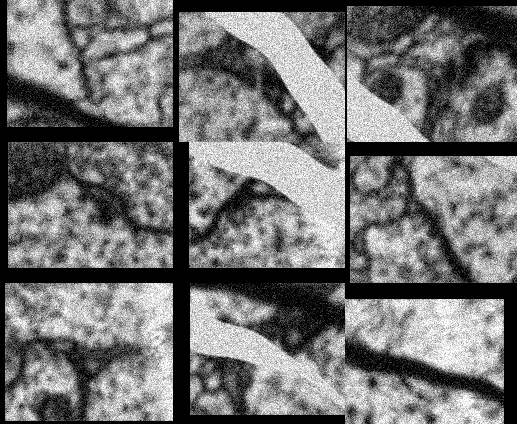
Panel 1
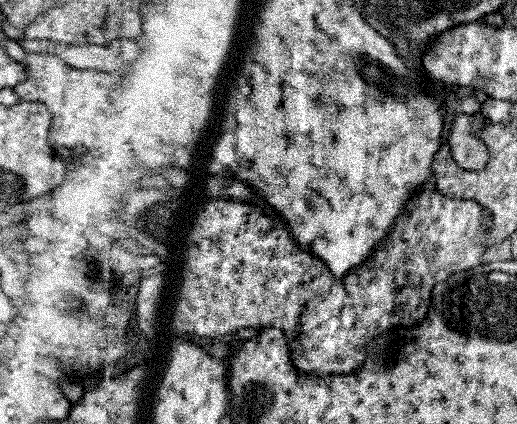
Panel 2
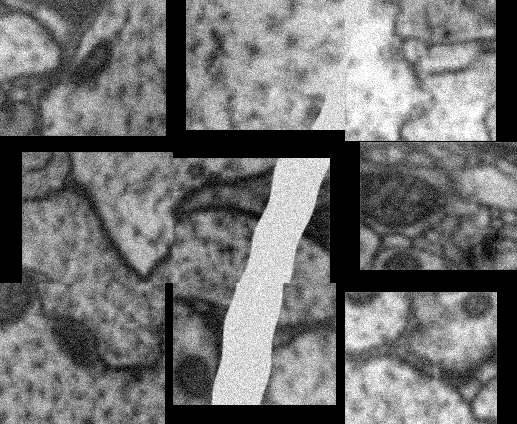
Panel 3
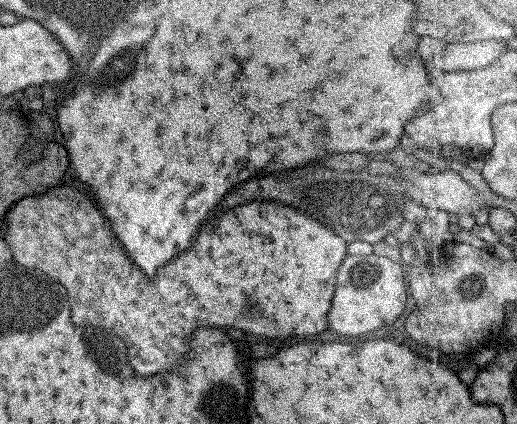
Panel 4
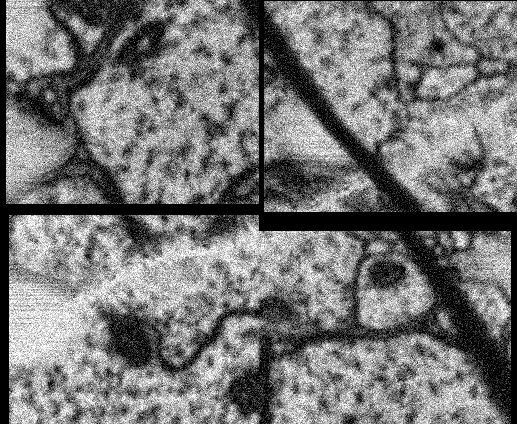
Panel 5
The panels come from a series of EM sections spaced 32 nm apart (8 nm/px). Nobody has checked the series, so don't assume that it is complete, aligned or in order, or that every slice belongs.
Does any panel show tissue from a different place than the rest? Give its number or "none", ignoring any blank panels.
none

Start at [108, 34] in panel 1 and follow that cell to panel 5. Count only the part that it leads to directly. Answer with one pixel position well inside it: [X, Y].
[439, 83]

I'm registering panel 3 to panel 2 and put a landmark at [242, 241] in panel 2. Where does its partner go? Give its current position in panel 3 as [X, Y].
[197, 249]

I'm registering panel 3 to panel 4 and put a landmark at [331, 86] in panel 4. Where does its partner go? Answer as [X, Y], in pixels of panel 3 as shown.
[326, 68]

